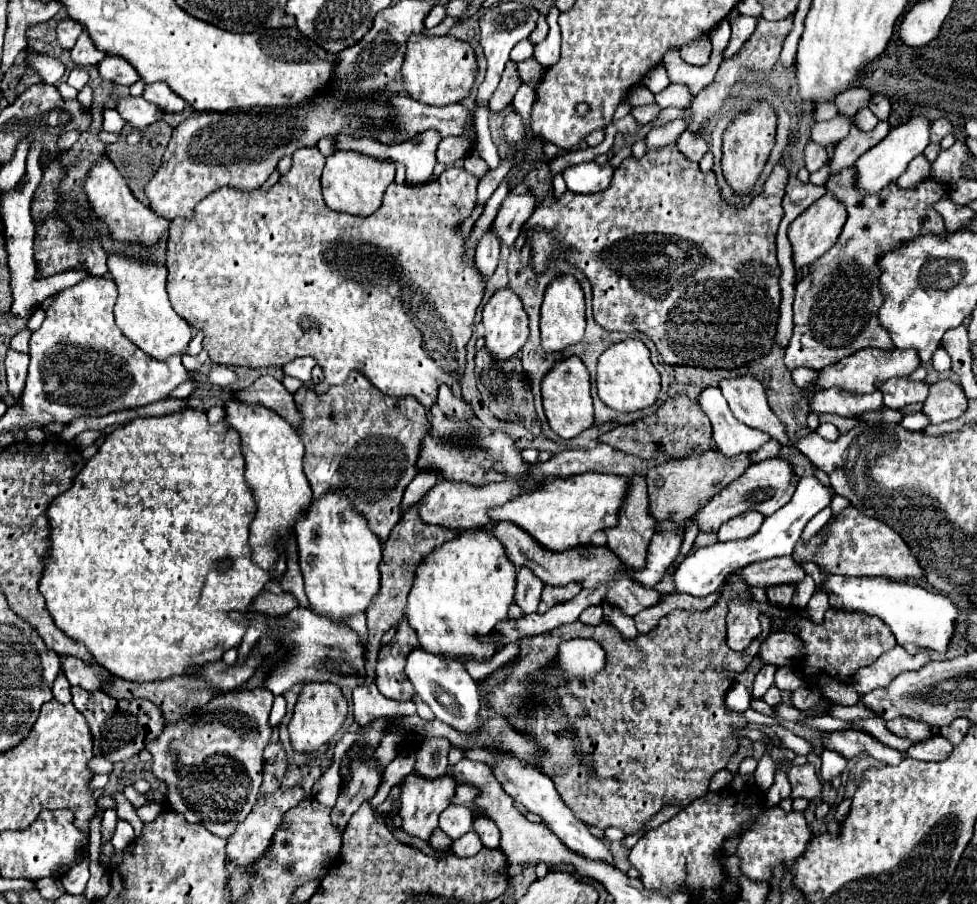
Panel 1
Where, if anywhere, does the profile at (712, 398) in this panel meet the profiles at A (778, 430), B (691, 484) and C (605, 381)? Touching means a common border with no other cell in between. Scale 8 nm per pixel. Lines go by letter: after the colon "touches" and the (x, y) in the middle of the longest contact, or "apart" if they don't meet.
A: touches (737, 418)
B: touches (728, 454)
C: apart

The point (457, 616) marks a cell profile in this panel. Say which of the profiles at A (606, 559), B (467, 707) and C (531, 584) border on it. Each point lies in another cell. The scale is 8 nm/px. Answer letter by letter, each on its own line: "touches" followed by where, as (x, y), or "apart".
A: touches (501, 546)
B: touches (440, 658)
C: touches (516, 585)

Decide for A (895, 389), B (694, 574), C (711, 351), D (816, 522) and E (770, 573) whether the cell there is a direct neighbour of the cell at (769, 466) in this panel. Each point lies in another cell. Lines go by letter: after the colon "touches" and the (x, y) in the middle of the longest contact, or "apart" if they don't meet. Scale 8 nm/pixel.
A: apart
B: touches (786, 502)
C: apart
D: apart
E: apart

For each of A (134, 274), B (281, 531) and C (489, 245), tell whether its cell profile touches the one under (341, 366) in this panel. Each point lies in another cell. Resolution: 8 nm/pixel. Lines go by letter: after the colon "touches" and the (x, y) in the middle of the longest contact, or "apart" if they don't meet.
A: touches (169, 298)
B: apart
C: touches (477, 272)

